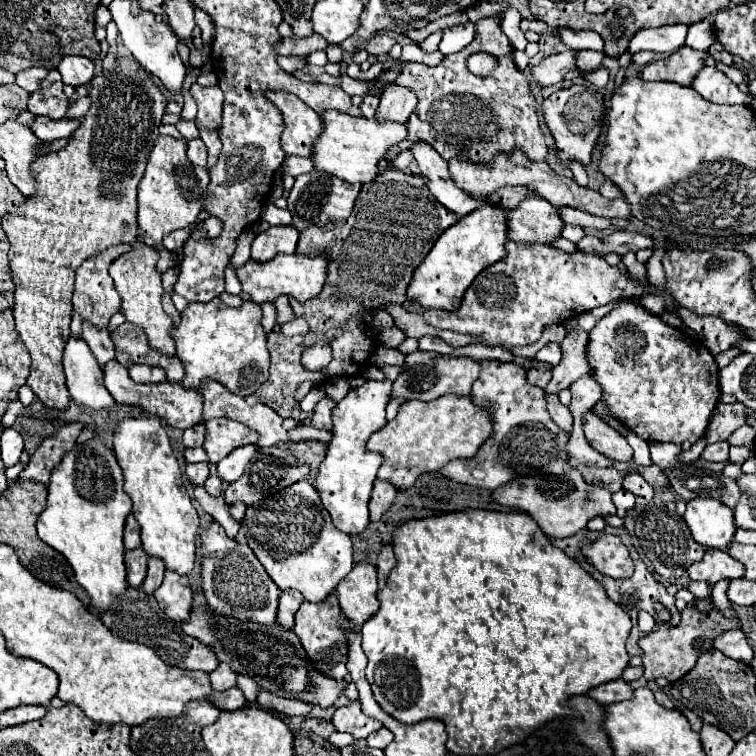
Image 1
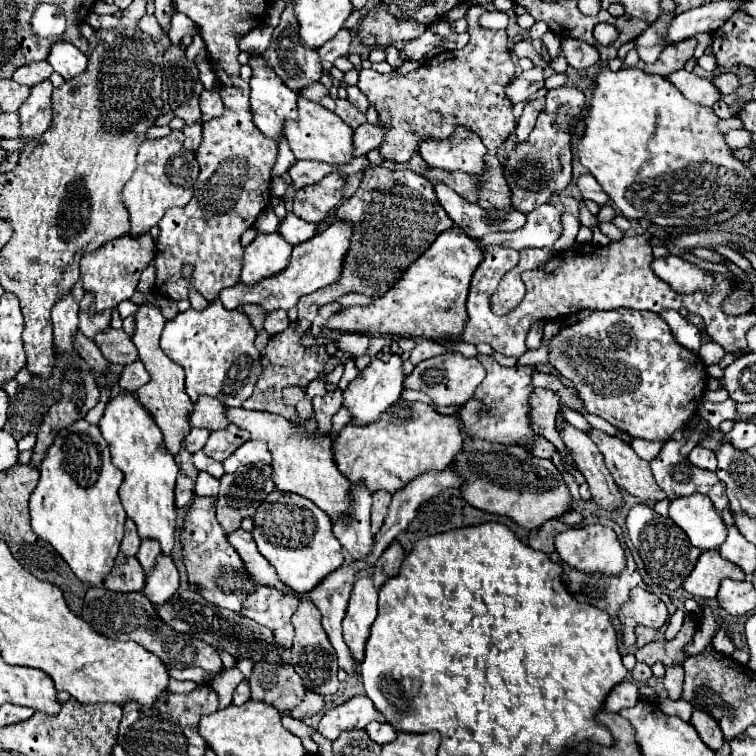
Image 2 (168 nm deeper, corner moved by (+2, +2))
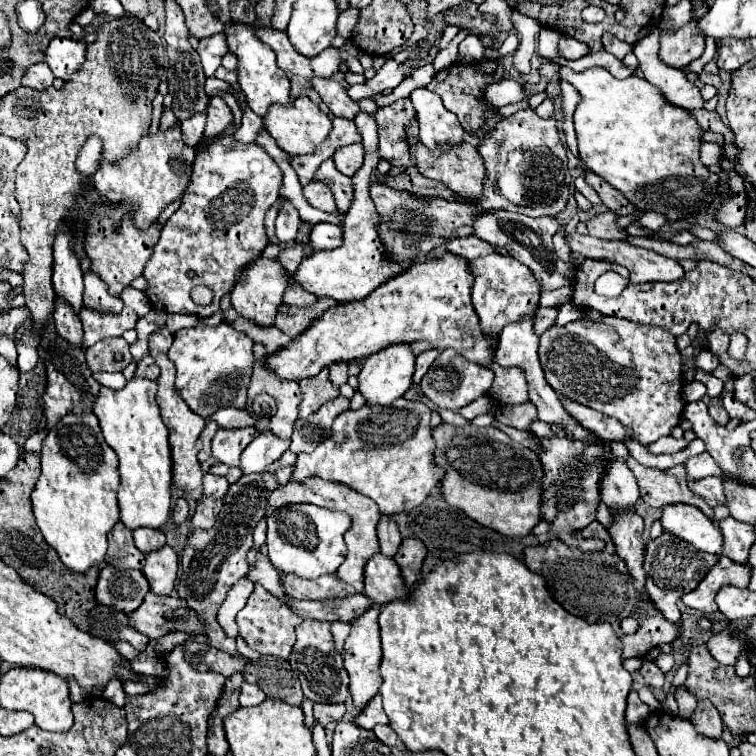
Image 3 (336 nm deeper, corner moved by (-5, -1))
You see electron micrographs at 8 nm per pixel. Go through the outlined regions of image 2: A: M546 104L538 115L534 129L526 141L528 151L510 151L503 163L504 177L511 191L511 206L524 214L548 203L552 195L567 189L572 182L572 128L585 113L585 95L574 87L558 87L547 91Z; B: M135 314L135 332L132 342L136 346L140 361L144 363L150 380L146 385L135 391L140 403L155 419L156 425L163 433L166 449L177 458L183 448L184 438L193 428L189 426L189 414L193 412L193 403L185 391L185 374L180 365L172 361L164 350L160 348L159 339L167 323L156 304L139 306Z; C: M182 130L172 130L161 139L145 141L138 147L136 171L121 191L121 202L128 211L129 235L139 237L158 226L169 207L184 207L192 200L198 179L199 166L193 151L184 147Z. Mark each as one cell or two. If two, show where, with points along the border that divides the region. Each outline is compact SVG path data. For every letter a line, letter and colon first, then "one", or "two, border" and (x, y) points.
A: one
B: one
C: one

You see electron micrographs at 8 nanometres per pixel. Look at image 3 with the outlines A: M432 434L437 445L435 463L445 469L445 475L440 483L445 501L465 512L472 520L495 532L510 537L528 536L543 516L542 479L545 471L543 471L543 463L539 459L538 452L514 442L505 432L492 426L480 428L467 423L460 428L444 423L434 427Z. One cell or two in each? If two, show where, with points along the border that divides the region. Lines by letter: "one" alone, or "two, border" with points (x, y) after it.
A: one

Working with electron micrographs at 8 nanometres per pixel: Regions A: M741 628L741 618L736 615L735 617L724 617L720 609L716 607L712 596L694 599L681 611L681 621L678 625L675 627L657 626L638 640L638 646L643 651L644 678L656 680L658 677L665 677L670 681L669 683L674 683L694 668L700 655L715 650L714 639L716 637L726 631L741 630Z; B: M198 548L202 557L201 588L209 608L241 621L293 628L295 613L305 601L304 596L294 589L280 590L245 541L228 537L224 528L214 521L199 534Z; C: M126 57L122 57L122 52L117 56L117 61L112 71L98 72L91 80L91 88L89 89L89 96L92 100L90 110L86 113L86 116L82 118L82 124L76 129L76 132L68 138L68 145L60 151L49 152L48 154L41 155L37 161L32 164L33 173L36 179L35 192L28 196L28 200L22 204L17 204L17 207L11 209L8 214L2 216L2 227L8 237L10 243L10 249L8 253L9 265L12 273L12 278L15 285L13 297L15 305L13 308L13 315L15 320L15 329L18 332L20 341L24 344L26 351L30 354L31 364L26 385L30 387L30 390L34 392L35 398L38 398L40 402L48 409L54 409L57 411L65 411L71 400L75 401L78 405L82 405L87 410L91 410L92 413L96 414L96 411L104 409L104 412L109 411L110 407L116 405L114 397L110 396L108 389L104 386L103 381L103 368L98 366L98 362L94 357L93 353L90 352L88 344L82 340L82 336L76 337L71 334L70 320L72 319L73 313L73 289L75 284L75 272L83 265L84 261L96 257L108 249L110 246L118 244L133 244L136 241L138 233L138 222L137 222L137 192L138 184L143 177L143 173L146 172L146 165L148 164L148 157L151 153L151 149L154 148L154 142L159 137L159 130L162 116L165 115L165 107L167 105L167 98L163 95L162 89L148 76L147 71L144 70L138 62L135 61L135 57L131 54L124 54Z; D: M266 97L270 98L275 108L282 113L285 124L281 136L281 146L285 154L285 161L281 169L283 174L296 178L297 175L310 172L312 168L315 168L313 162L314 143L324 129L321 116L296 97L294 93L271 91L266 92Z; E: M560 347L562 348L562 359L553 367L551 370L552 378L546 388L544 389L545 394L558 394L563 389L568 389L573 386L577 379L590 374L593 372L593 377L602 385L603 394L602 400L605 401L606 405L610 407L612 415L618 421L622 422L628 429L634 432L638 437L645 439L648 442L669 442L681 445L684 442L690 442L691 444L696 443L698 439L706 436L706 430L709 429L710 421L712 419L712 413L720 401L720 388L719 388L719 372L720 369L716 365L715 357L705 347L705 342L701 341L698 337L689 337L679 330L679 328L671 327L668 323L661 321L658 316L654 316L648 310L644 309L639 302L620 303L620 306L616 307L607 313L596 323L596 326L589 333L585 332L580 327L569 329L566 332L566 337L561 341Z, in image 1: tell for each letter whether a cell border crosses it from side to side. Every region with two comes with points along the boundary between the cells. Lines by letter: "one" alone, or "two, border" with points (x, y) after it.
A: one
B: two, border (283, 590), (278, 596), (276, 612), (279, 625)
C: two, border (70, 333), (62, 353), (62, 367), (66, 388), (71, 399)
D: two, border (285, 156), (304, 156), (312, 160)
E: two, border (589, 333), (586, 352), (591, 371)

